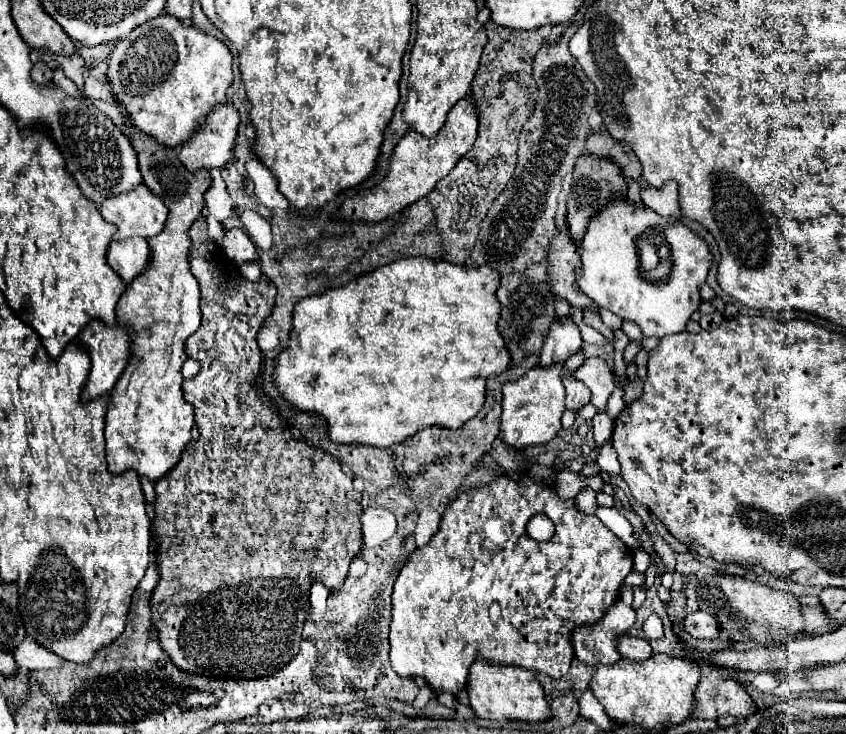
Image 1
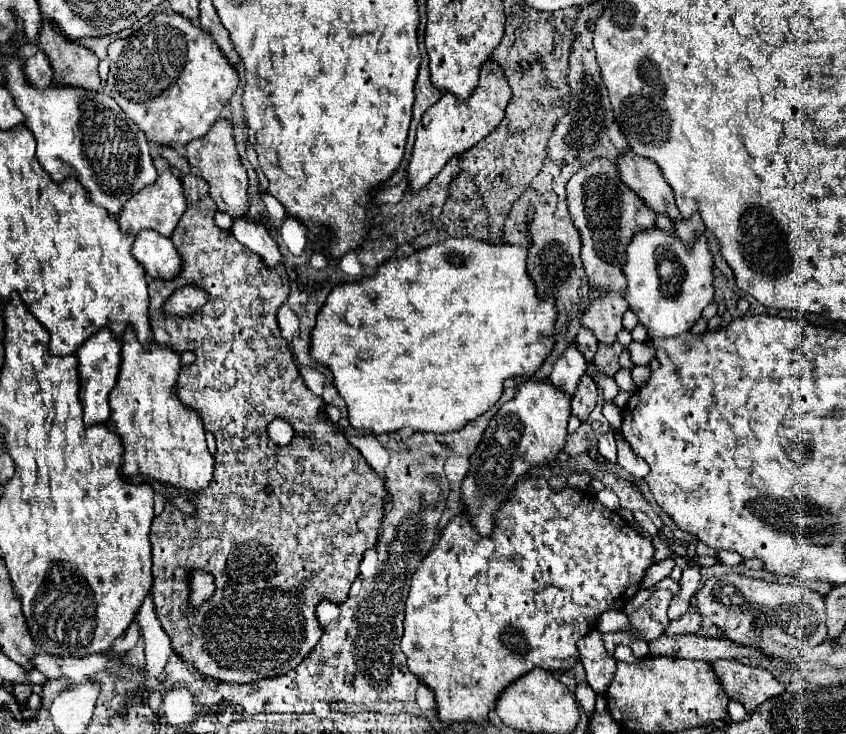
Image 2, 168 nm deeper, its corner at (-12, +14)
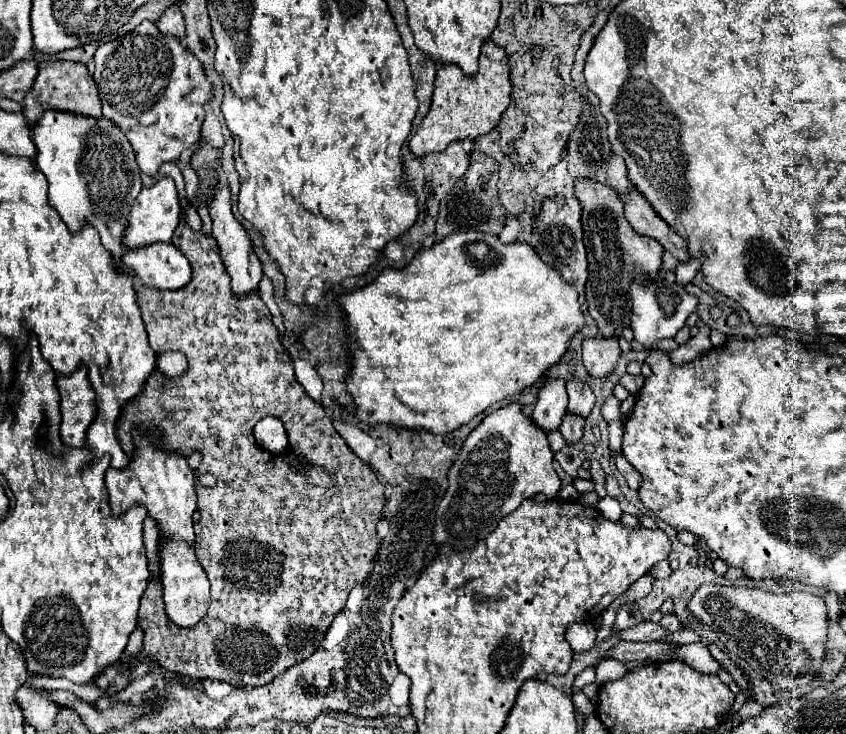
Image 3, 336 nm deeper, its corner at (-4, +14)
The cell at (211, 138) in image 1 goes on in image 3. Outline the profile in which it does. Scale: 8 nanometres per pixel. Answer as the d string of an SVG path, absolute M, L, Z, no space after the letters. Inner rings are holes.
M228 184L220 186L220 192L216 192L216 200L212 200L212 204L208 204L208 210L210 210L210 218L212 218L212 236L216 238L216 242L220 246L220 254L222 254L224 266L226 266L226 270L232 276L234 294L246 294L250 290L256 290L258 282L262 278L262 264L260 264L258 256L254 254L252 240L250 240L248 232L244 230L244 226L232 214L230 186Z

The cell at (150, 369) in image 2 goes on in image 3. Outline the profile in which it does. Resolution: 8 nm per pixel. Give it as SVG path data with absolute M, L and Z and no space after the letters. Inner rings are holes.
M136 426L132 428L134 440L134 456L130 464L122 470L108 468L106 470L106 488L110 494L112 514L118 516L126 512L130 506L142 504L148 508L148 516L158 522L160 528L160 570L164 584L164 604L166 614L180 628L190 628L206 616L210 604L210 584L204 568L200 566L192 542L192 514L196 510L196 470L190 468L188 458L180 452L164 448L164 436L156 428L152 432L140 432Z

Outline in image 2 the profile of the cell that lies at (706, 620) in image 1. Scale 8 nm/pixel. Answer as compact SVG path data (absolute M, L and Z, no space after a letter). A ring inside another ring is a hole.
M688 608L686 614L682 614L678 620L670 620L670 624L666 626L664 634L666 636L678 636L678 634L694 634L698 632L702 626L702 616L694 610Z

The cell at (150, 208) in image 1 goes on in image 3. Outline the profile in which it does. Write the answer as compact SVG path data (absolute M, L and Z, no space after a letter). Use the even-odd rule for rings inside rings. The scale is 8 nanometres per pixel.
M170 176L158 180L154 186L150 188L142 188L142 192L136 196L132 208L130 208L130 216L128 216L128 224L122 236L122 244L128 248L136 248L136 246L144 246L144 244L154 244L154 242L170 242L172 234L178 226L180 220L180 202L178 202L178 192L174 186L174 180Z

